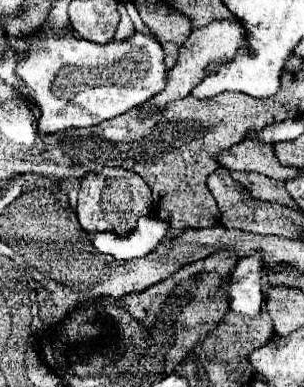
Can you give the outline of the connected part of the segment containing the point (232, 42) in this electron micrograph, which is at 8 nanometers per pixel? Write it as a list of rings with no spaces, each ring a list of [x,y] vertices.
[[[222,19],[222,21],[212,21],[200,29],[194,29],[188,37],[188,41],[180,47],[180,57],[178,57],[178,65],[174,69],[168,71],[168,85],[162,93],[158,93],[156,97],[152,97],[150,101],[144,103],[144,113],[150,113],[154,109],[162,109],[166,103],[174,101],[174,99],[182,99],[186,95],[190,95],[190,91],[208,75],[212,75],[220,65],[226,65],[226,61],[232,61],[232,57],[236,57],[236,53],[244,47],[246,41],[246,29],[244,23],[238,19]]]

